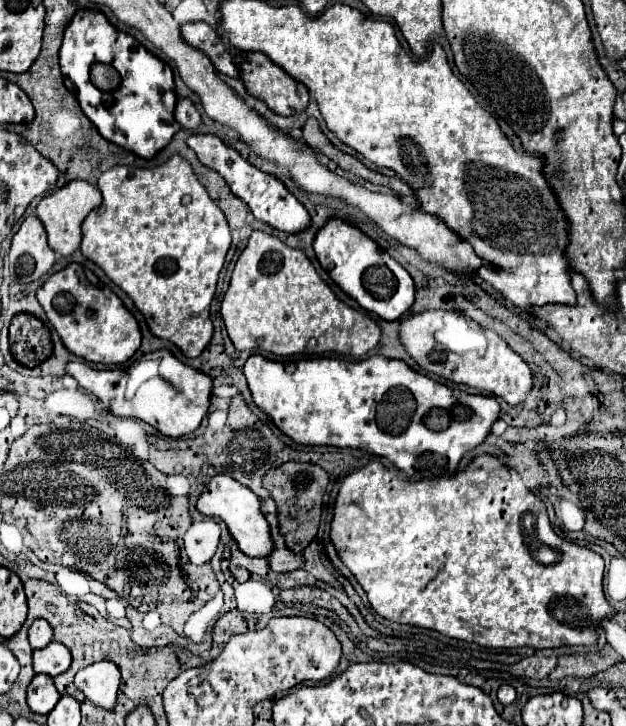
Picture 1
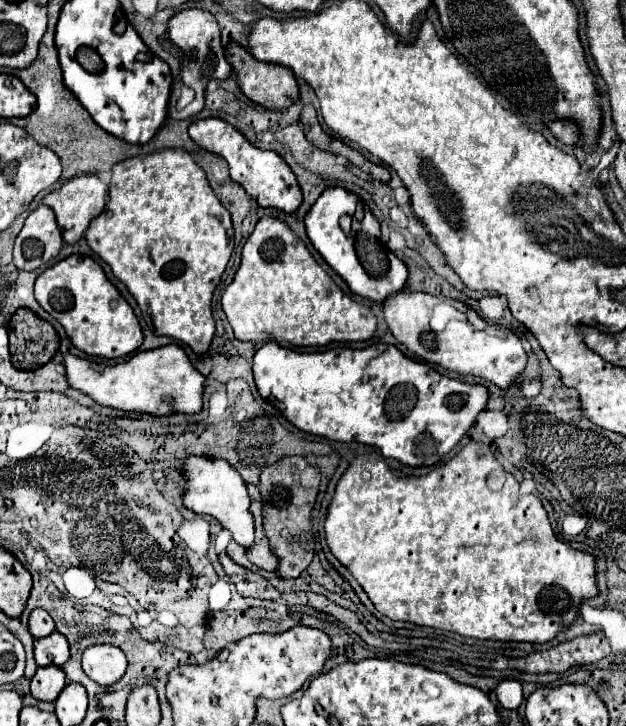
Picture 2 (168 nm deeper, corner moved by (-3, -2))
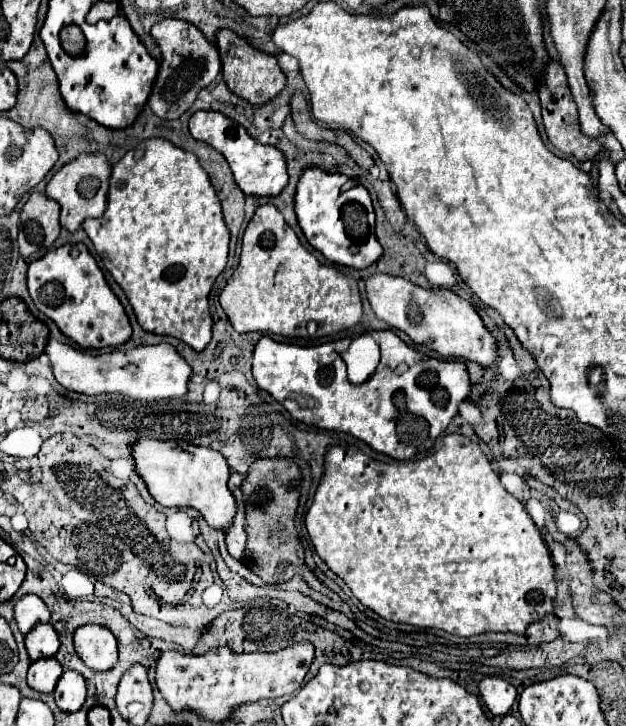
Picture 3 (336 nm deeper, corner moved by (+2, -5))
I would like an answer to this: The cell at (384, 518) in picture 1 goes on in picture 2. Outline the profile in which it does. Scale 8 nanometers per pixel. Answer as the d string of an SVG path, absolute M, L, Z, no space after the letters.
M469 442L455 458L451 458L447 464L443 464L437 470L431 470L429 474L407 474L399 462L387 460L377 452L363 454L351 462L347 472L341 476L335 496L329 504L327 520L323 524L327 546L333 552L333 556L353 574L353 578L361 584L361 588L367 592L373 606L391 620L401 622L413 622L417 626L429 626L439 628L447 632L457 632L461 636L477 638L477 640L503 640L503 642L549 642L553 640L561 630L567 630L581 614L581 602L593 600L599 596L597 588L597 558L589 552L575 550L563 542L557 540L553 534L551 522L547 518L547 512L541 504L541 500L533 494L523 494L519 490L519 482L513 474L505 472L503 466L495 460L489 446L481 442Z

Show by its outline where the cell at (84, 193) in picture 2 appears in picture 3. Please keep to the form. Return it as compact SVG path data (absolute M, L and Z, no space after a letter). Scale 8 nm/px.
M82 153L54 173L50 183L46 185L46 195L60 203L62 207L60 225L64 229L74 233L84 223L84 219L104 215L110 173L112 173L112 165L108 163L108 157L104 153Z

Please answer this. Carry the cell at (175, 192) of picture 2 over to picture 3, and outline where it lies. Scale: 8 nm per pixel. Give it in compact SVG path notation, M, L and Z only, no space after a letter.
M148 139L144 143L140 143L136 149L130 149L114 167L112 167L112 177L110 177L110 191L108 191L108 209L102 217L94 219L86 219L84 221L84 231L88 233L88 237L92 239L98 255L104 261L104 267L112 273L114 281L122 287L122 291L126 293L138 323L142 325L142 329L150 331L150 333L158 333L158 335L172 335L180 341L184 341L186 345L190 345L194 351L202 351L212 337L212 315L208 309L208 295L212 289L214 279L220 275L220 271L226 267L228 261L228 243L230 243L230 233L228 227L224 223L222 217L222 209L220 209L220 199L208 179L208 173L202 169L202 165L198 163L198 157L190 151L184 151L180 147L176 147L174 143L170 143L168 139Z

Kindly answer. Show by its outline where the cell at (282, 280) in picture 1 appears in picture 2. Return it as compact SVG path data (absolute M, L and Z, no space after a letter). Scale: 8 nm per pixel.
M265 216L257 222L253 234L247 238L241 254L241 266L233 282L223 292L223 312L235 332L235 338L241 342L265 344L279 342L291 346L327 346L339 342L367 342L377 330L375 314L369 306L363 306L343 294L329 274L315 262L305 244L273 216Z

